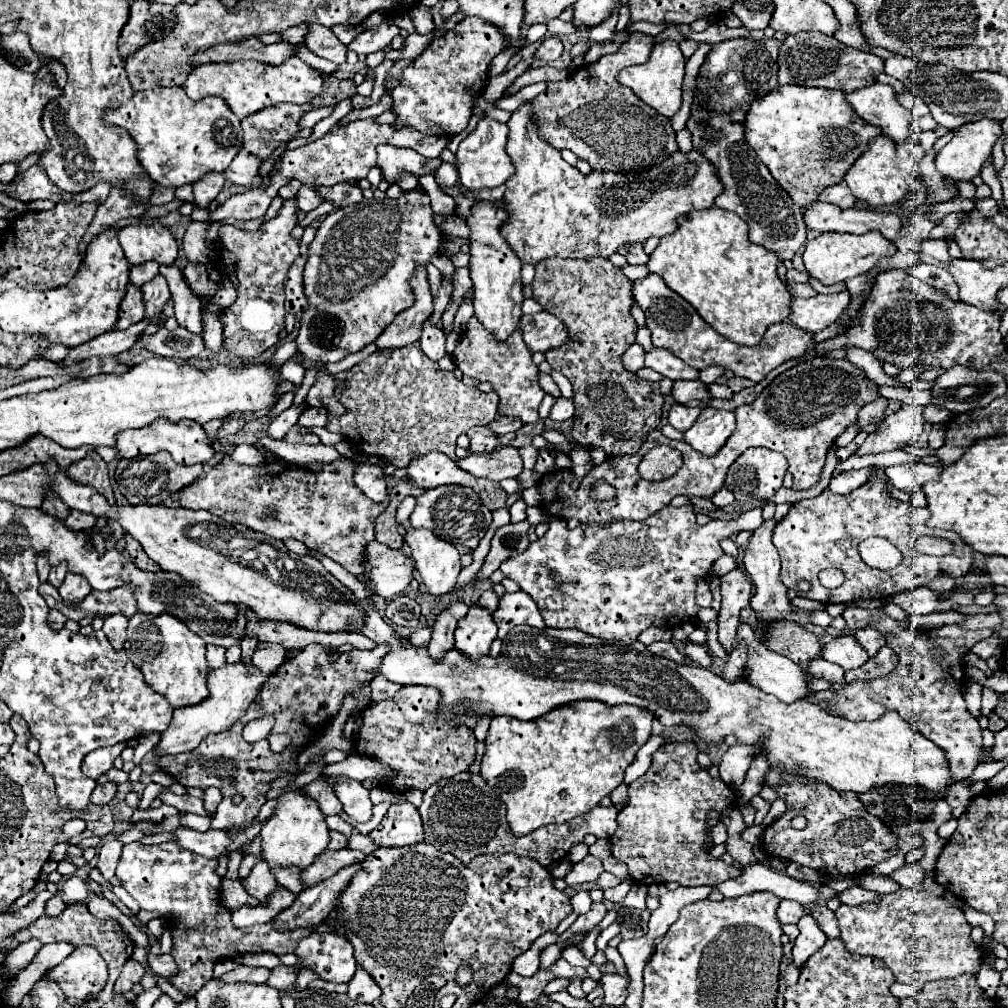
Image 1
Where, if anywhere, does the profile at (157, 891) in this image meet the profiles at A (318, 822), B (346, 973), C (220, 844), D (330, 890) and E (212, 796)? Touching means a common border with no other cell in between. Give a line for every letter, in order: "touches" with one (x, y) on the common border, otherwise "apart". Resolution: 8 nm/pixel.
A: apart
B: touches (310, 934)
C: touches (193, 852)
D: touches (299, 927)
E: apart

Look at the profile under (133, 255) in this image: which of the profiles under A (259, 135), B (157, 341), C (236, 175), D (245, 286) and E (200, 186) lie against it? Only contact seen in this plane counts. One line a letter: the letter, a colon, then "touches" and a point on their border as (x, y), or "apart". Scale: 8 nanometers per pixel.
A: apart
B: apart
C: apart
D: apart
E: apart

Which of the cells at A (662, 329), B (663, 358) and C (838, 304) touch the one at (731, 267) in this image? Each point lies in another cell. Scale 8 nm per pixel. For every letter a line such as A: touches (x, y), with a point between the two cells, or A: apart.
A: touches (707, 321)
B: apart
C: touches (790, 308)

